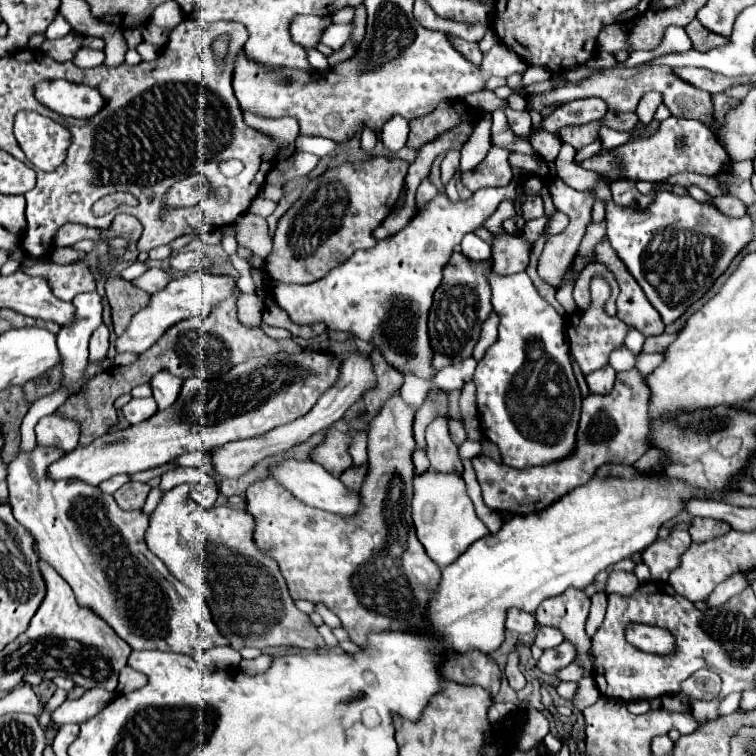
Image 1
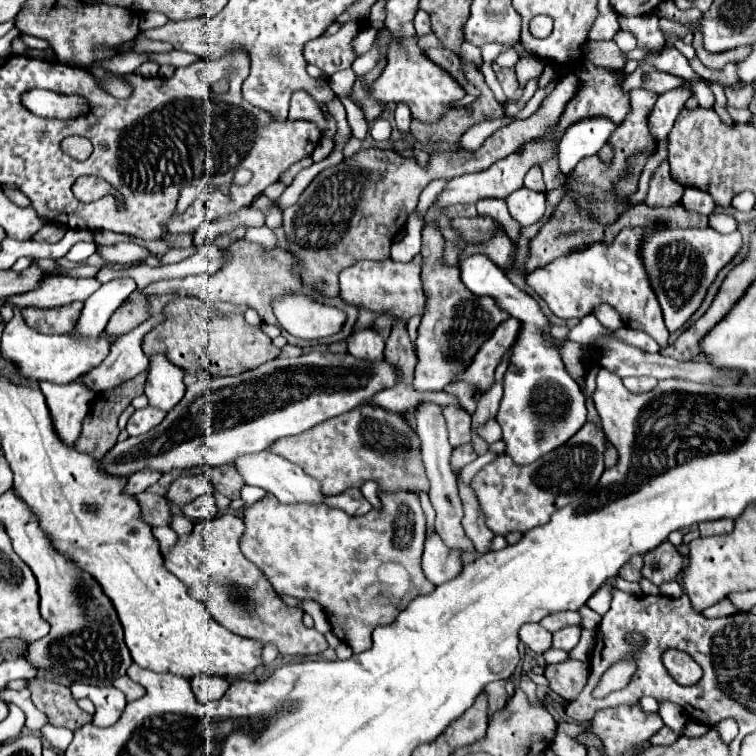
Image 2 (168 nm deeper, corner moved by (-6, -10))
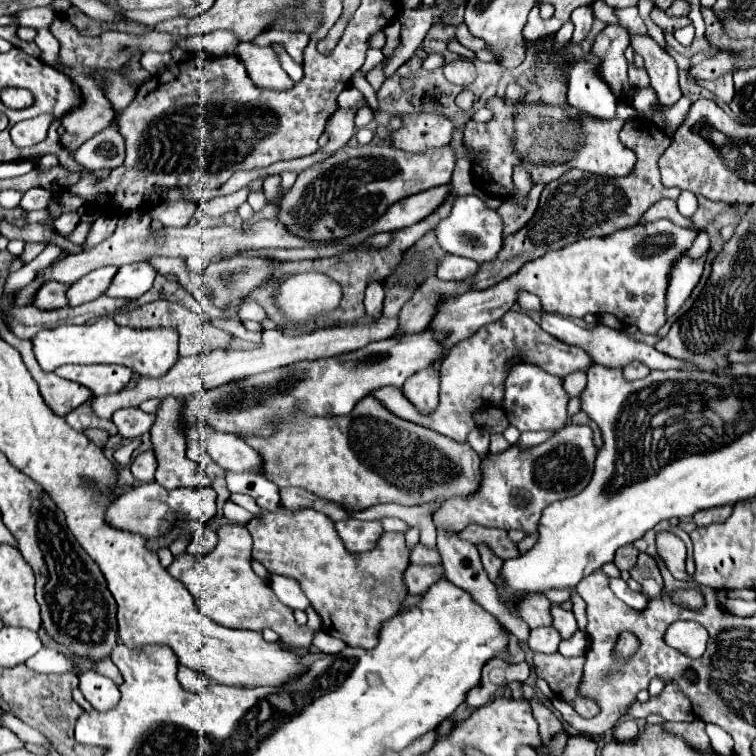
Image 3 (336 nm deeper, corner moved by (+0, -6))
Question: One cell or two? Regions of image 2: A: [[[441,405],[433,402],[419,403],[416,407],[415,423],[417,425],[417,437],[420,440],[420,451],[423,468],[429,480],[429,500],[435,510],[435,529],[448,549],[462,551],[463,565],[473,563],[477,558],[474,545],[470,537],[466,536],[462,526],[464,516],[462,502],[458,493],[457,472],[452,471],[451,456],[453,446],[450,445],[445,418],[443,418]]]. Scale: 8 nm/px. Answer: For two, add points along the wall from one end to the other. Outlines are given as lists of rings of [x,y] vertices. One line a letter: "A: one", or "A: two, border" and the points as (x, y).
A: one

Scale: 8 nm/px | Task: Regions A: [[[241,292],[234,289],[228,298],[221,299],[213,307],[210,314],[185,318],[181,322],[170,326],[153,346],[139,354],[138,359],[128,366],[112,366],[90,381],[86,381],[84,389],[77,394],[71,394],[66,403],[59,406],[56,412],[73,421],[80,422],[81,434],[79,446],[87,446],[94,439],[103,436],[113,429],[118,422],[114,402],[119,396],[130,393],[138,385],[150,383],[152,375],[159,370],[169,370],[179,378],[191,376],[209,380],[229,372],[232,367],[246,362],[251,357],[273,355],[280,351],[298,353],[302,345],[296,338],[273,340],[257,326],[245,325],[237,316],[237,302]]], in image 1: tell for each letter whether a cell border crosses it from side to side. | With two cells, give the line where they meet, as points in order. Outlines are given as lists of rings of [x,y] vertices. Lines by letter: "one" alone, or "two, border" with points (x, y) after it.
A: one

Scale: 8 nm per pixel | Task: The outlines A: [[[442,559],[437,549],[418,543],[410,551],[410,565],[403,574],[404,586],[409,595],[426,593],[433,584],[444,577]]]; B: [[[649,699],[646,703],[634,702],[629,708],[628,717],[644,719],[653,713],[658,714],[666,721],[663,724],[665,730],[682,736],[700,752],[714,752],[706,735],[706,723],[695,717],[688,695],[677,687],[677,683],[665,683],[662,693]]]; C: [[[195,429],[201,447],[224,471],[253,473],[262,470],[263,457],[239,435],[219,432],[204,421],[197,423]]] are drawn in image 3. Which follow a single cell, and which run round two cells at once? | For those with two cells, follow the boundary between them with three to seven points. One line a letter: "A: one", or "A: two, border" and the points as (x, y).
A: two, border (410, 565), (432, 564), (440, 567)
B: two, border (695, 718), (691, 721), (666, 721)
C: one

